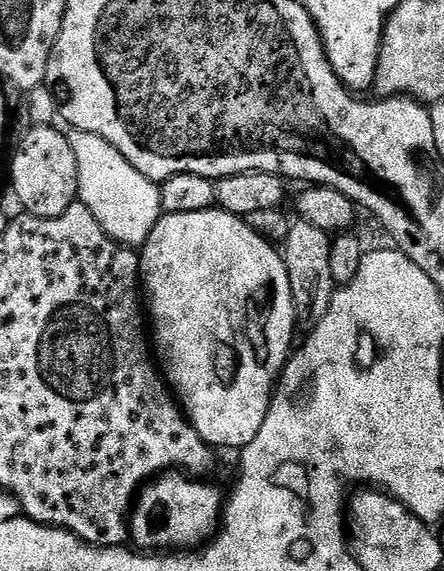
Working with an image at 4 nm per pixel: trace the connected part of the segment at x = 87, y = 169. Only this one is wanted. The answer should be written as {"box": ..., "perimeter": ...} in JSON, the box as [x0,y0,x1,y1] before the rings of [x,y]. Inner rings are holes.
{"box":[67,129,162,249],"perimeter":[[[75,129],[69,130],[67,137],[78,161],[79,202],[94,213],[98,225],[102,225],[114,241],[133,249],[143,248],[162,214],[159,186],[138,173],[138,169],[134,169],[134,165],[130,165],[130,161],[102,137]]]}

